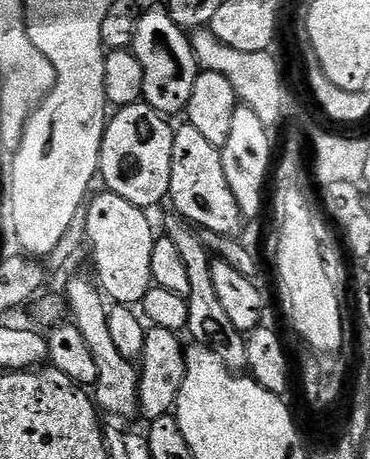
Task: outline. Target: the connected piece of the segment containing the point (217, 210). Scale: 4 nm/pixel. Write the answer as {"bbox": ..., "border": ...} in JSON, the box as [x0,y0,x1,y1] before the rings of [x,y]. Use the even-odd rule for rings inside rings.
{"bbox":[169,123,244,234],"border":[[[189,123],[179,124],[172,143],[172,179],[170,180],[169,204],[174,204],[179,214],[194,227],[217,233],[237,234],[242,225],[244,209],[230,181],[224,179],[222,151],[212,147],[196,127]]]}

